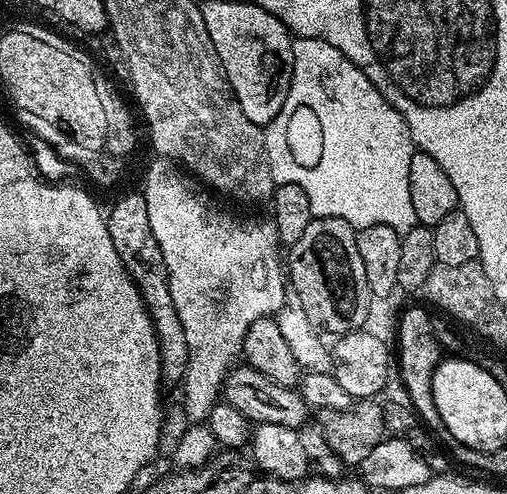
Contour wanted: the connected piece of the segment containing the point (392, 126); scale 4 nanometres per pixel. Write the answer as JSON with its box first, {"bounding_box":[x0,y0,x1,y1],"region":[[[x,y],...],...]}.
{"bounding_box":[264,38,417,232],"region":[[[293,38],[294,65],[290,93],[274,121],[264,128],[273,184],[298,185],[310,197],[310,209],[317,219],[344,219],[354,228],[390,225],[398,232],[417,226],[414,205],[410,205],[410,157],[414,144],[410,129],[398,113],[374,89],[370,77],[334,45],[321,39]]]}

